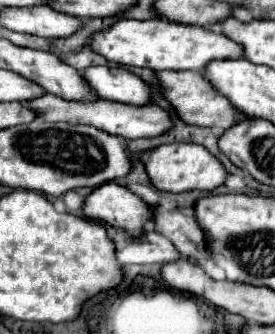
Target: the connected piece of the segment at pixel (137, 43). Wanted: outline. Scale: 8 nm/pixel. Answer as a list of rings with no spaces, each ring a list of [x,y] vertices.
[[[158,17],[146,21],[120,19],[114,25],[92,33],[88,45],[92,47],[94,53],[106,57],[112,63],[126,67],[148,67],[152,71],[162,71],[162,69],[202,71],[208,61],[242,57],[242,47],[230,41],[222,33],[214,33],[198,25],[170,23],[168,19],[158,19]]]

